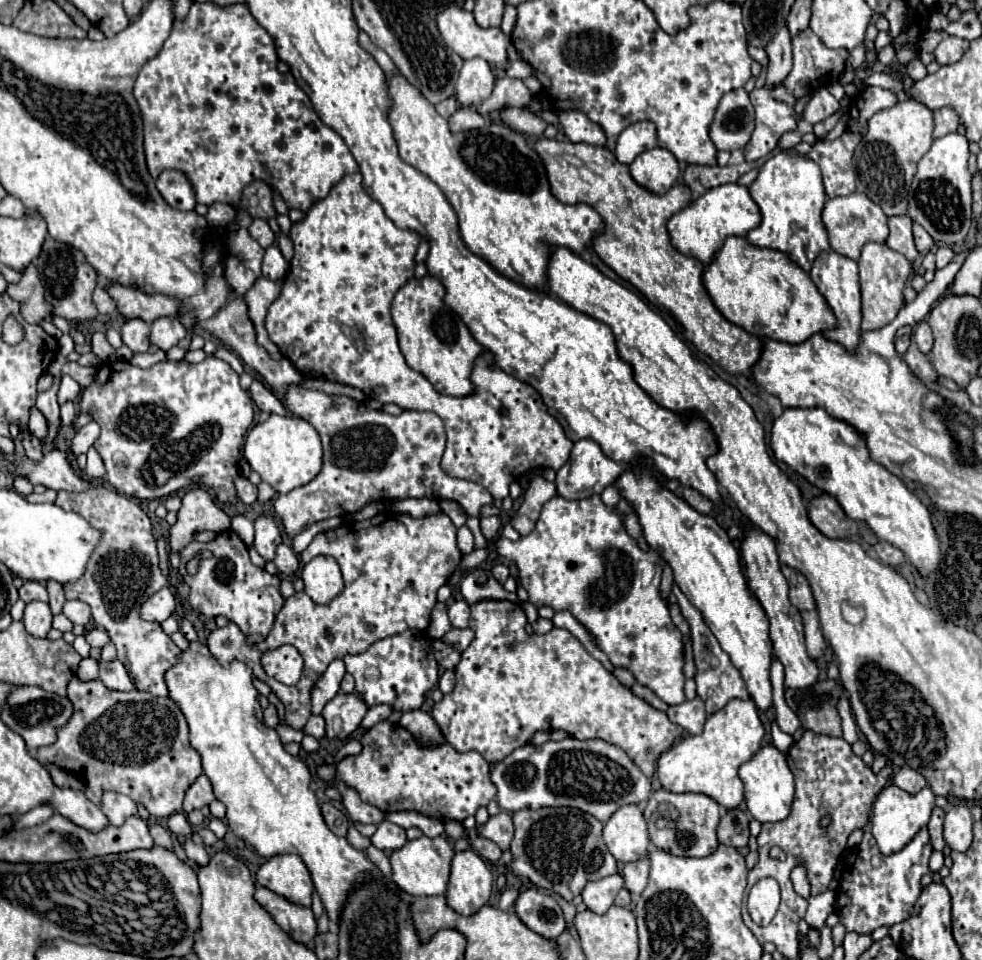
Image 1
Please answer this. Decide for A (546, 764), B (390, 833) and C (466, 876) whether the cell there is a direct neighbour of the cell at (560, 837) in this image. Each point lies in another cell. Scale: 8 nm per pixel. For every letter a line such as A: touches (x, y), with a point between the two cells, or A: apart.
A: touches (561, 806)
B: apart
C: apart

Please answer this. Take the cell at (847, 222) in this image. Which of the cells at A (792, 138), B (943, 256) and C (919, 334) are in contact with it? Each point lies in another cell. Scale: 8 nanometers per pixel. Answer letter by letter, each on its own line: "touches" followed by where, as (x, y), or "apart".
A: apart
B: apart
C: apart

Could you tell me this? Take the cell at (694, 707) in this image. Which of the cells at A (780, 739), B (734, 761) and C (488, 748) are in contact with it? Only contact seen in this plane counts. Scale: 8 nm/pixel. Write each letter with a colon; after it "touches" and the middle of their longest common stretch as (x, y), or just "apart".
A: apart
B: touches (702, 729)
C: touches (674, 722)

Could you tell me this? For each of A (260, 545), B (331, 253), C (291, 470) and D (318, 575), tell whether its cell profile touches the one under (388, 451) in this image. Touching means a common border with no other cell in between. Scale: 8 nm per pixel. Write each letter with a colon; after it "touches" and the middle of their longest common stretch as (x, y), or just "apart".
A: touches (279, 526)
B: touches (444, 450)
C: touches (322, 452)
D: apart

